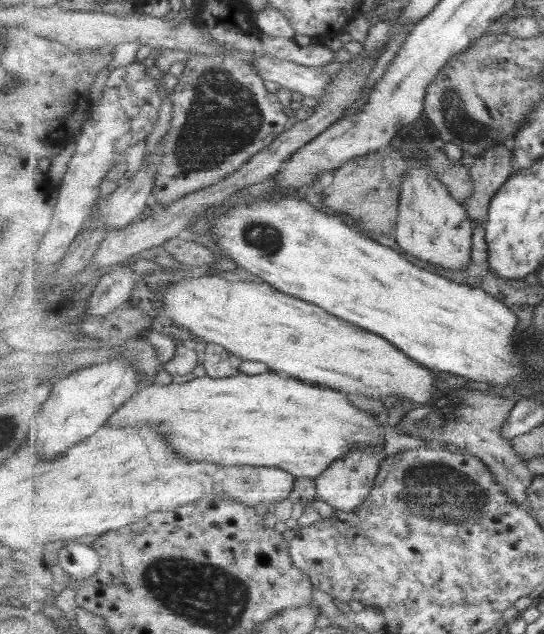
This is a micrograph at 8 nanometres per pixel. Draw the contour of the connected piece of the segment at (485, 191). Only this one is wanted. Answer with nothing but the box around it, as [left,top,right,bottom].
[464,145,516,226]

